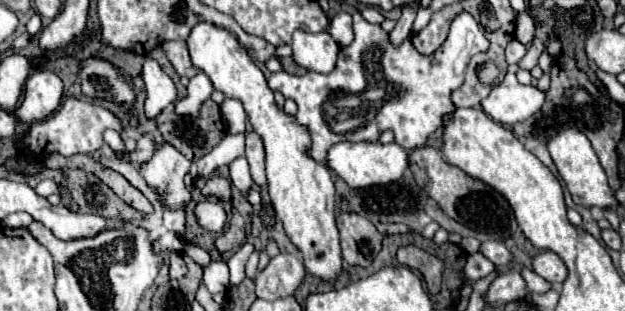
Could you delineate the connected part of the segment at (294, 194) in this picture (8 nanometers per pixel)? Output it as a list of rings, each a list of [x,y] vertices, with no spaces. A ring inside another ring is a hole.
[[[208,22],[196,24],[188,36],[188,48],[192,64],[200,68],[212,80],[214,88],[226,94],[226,98],[242,102],[252,128],[262,136],[266,148],[266,176],[270,198],[276,214],[284,222],[286,234],[304,254],[306,270],[316,278],[336,280],[342,270],[342,256],[334,218],[334,182],[326,164],[316,162],[308,154],[312,140],[306,126],[302,126],[296,116],[290,116],[282,108],[278,108],[274,92],[270,90],[262,70],[224,28]]]

